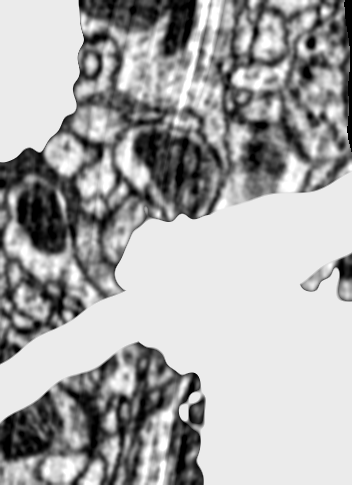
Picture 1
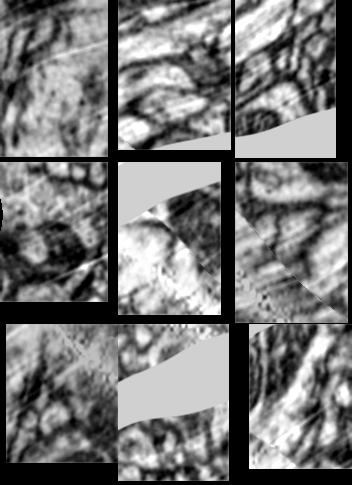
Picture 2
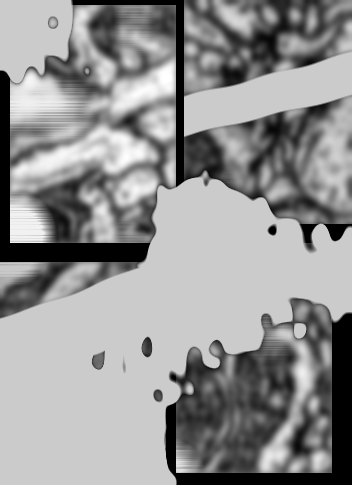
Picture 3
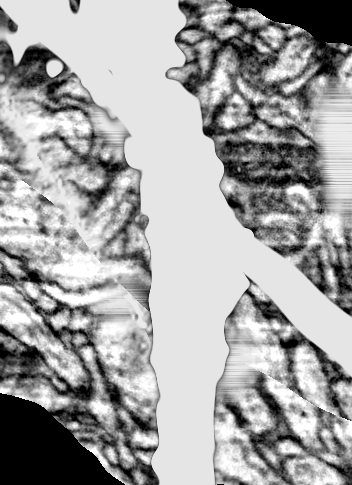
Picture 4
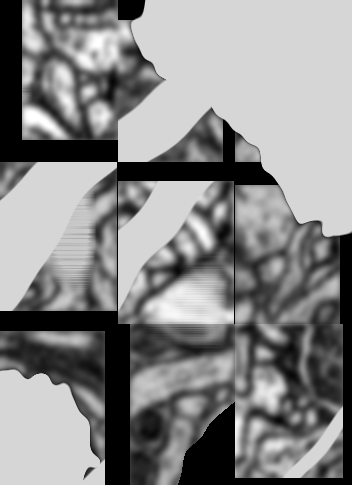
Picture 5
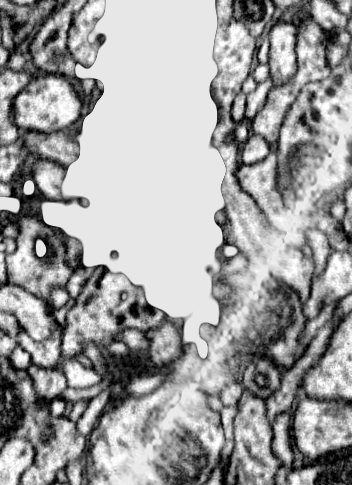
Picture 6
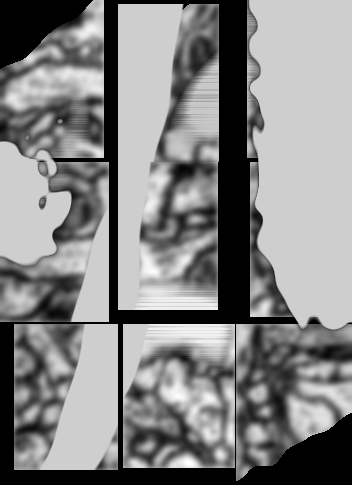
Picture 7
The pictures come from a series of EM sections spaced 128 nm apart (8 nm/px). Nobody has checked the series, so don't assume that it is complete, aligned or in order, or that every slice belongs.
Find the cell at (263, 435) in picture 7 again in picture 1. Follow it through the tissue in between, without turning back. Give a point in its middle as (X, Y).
(39, 236)

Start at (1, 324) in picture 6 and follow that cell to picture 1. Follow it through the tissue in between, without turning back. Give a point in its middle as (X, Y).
(17, 275)

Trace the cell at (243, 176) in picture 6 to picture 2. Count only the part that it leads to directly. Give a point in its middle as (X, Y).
(281, 64)

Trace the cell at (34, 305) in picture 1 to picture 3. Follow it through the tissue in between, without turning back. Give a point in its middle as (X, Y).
(210, 35)

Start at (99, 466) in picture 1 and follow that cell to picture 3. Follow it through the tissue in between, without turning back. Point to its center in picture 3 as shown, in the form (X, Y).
(265, 169)

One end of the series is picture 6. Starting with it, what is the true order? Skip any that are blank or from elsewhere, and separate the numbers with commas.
6, 1, 3, 2, 4, 5, 7

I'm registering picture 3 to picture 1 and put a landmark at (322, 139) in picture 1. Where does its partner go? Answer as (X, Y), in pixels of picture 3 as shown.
(313, 354)

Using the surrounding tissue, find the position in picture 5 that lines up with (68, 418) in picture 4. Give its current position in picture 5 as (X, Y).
(211, 400)

